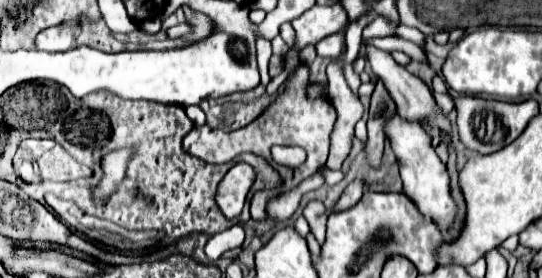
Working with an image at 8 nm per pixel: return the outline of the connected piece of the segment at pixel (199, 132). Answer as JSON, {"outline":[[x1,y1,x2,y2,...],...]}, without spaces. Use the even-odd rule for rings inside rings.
{"outline":[[298,65,290,73,284,91,262,111,260,117,256,117,250,125,246,125,238,131,228,133,221,129,212,129,208,125,203,125,193,127,184,137,183,149,188,153,192,153,198,159,208,161,208,163,228,163,240,153,254,153,254,155,264,157,280,173,282,185,278,185,276,189,262,189,262,191,256,191,252,195,250,215,266,215,264,213,266,211,266,201,270,197,276,197,278,193,290,191,292,187,296,187,306,177,314,175,318,171,318,167,326,163,328,147,330,147,330,133,332,133,334,121,336,121,336,111,334,111,332,103,328,101,328,97,318,97,318,99,308,97,308,87,310,87,308,77,310,77,310,69,306,65],[272,145,298,145,306,151,306,161,298,167,278,165,278,163,274,163,274,159,270,155]]}

